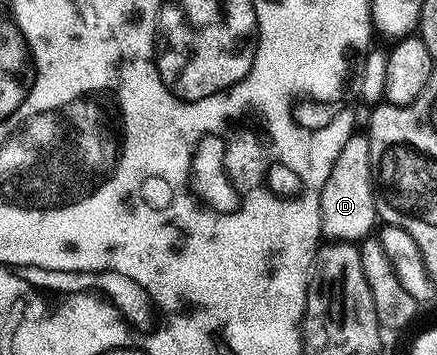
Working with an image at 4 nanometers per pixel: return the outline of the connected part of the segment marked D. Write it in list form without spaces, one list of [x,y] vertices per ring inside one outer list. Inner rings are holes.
[[[355,133],[347,141],[347,145],[343,145],[339,157],[335,157],[335,165],[331,165],[331,177],[327,177],[321,190],[322,236],[326,240],[342,243],[366,238],[379,223],[373,192],[369,136],[365,133]]]

